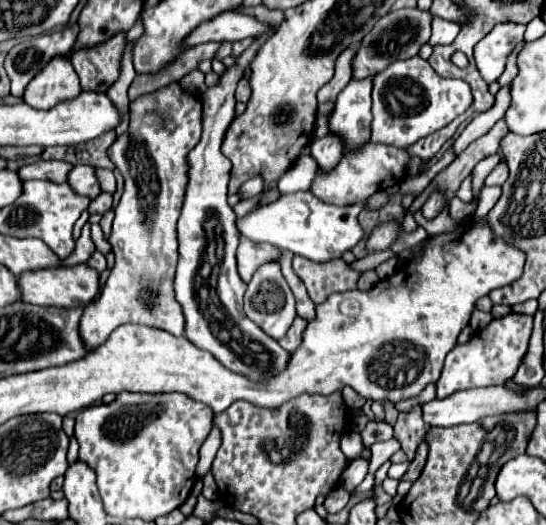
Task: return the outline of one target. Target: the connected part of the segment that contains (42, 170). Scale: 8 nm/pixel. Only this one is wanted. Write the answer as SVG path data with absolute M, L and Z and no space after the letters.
M37 161L37 163L29 163L23 165L17 175L21 181L27 179L47 179L53 183L65 183L67 181L67 173L73 165L65 163L65 161Z

